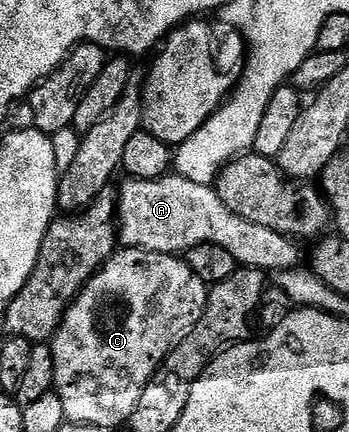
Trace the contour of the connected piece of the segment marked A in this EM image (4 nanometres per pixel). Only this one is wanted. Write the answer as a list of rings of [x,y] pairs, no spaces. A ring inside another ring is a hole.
[[[168,173],[161,179],[133,179],[124,178],[123,188],[120,186],[117,191],[117,239],[124,248],[136,247],[142,251],[156,251],[157,253],[165,253],[166,255],[179,255],[193,250],[194,247],[205,245],[219,245],[221,249],[226,249],[228,253],[233,253],[236,264],[244,267],[258,267],[264,273],[274,273],[277,271],[289,271],[300,266],[299,251],[296,240],[282,235],[280,231],[273,229],[265,229],[265,225],[253,225],[249,221],[245,221],[241,217],[237,217],[237,213],[233,213],[223,204],[221,197],[216,193],[214,186],[206,187],[205,185],[197,185],[197,181],[189,181],[185,177],[174,173]]]

